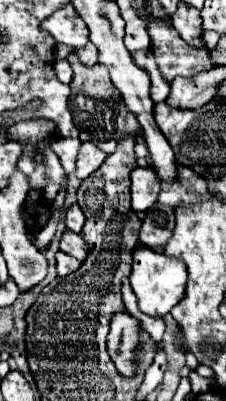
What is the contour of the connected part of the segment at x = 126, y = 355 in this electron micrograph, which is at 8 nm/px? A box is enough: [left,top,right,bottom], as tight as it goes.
[108,313,140,377]

